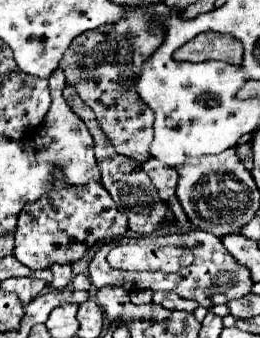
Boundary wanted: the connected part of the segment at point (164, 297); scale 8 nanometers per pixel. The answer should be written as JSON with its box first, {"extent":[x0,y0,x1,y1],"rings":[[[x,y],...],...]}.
{"extent":[152,292,198,312],"rings":[[[156,292],[152,294],[152,302],[160,304],[168,310],[186,310],[186,312],[194,312],[198,308],[198,304],[194,304],[192,300],[184,300],[172,292]]]}

